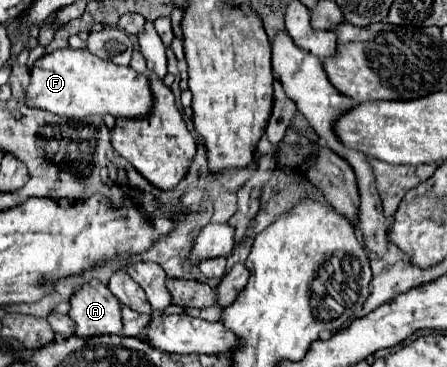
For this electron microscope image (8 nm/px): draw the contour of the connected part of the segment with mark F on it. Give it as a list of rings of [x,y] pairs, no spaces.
[[[64,48],[44,54],[32,64],[30,84],[26,88],[26,106],[70,118],[86,118],[92,114],[112,114],[114,118],[146,116],[152,108],[152,92],[148,88],[148,76],[138,74],[130,66],[102,60],[86,48]]]

